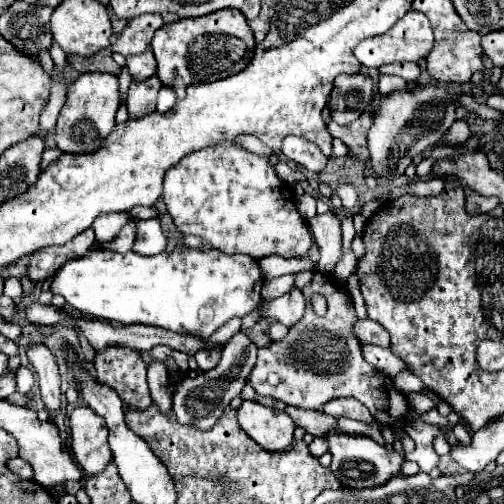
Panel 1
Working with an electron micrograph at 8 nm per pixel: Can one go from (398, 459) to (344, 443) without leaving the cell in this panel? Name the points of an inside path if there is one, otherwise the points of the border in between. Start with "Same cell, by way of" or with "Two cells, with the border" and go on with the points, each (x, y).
Same cell, by way of (394, 466), (385, 466)

